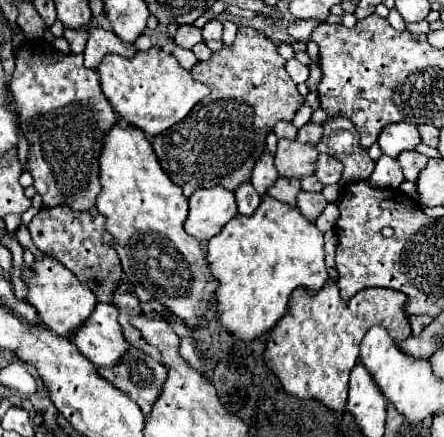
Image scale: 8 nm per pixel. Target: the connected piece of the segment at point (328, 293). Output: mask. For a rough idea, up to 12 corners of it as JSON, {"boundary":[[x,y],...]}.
{"boundary":[[296,288],[264,362],[288,394],[346,410],[370,326],[410,336],[406,296]]}

